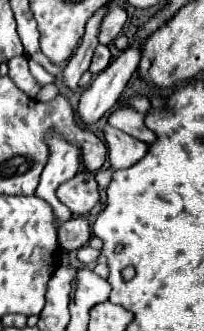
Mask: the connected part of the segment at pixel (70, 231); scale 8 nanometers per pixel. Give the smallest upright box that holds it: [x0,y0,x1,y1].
[59,216,91,252]

